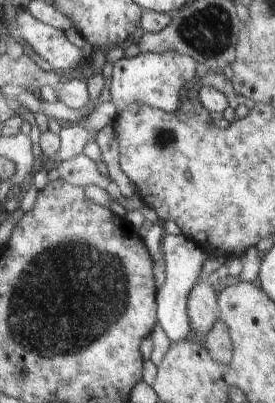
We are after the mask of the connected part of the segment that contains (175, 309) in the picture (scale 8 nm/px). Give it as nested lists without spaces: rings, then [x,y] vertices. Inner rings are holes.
[[[164,233],[160,248],[165,257],[165,281],[157,291],[157,321],[169,342],[179,343],[179,341],[192,337],[193,334],[187,314],[187,303],[191,289],[201,279],[200,273],[208,254],[192,238],[186,237],[184,234]]]

